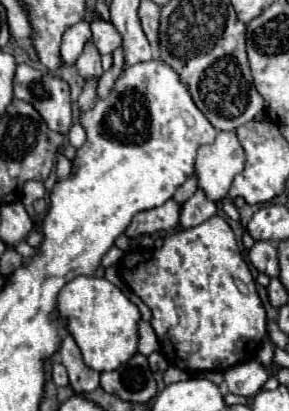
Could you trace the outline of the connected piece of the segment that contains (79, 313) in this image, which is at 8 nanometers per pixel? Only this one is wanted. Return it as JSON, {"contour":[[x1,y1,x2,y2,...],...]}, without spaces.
{"contour":[[80,275,68,281,58,293,58,315,66,321,68,333,76,339,84,363,94,371,114,371,126,363,138,345,136,323,140,319,138,307,108,279]]}

